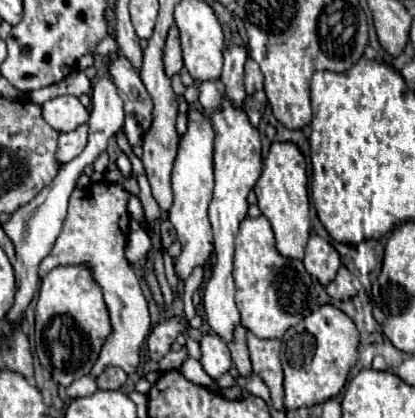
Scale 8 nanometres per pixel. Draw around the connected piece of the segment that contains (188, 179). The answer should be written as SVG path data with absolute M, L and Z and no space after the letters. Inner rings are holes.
M189 108L187 118L189 118L187 132L179 140L179 152L177 152L177 158L173 162L173 176L171 176L173 206L169 210L169 220L175 226L177 238L183 246L183 250L175 262L175 270L183 280L189 278L189 274L193 272L195 266L203 266L205 260L213 252L213 232L211 232L207 208L209 208L209 202L213 196L213 138L215 138L215 130L213 130L209 116L205 116L199 110Z

